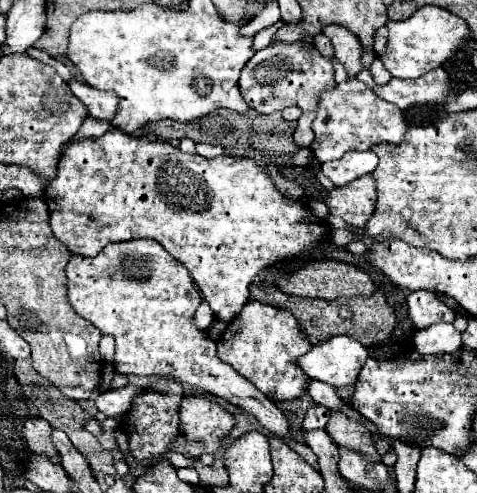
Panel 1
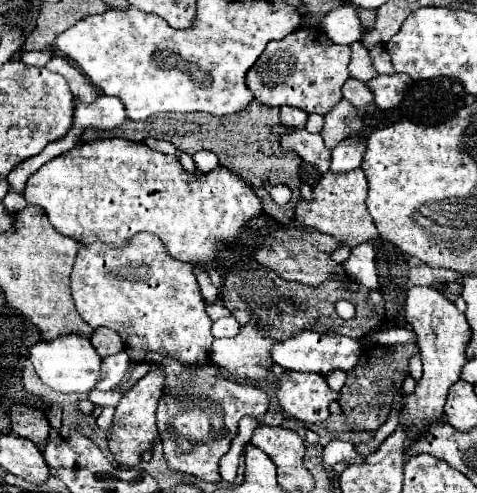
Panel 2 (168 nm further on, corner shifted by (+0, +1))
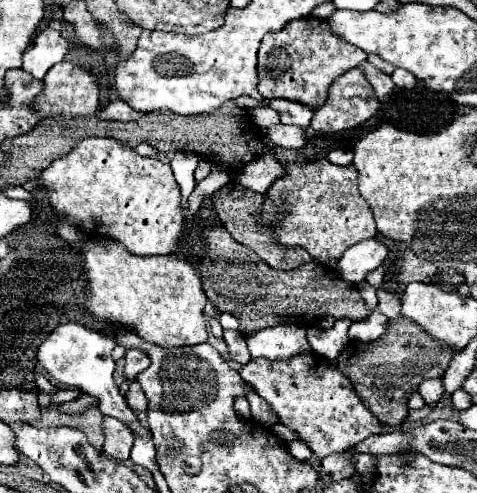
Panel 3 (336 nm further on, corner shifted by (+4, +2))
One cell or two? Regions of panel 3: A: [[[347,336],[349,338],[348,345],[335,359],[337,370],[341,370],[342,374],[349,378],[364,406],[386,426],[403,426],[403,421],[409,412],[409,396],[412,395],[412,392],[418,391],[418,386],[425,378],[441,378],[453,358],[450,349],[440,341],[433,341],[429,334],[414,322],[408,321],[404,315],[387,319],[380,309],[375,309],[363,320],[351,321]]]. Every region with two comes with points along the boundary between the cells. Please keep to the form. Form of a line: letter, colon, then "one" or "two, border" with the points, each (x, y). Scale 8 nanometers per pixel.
A: two, border (389, 319), (385, 332), (379, 337), (371, 341), (349, 341)

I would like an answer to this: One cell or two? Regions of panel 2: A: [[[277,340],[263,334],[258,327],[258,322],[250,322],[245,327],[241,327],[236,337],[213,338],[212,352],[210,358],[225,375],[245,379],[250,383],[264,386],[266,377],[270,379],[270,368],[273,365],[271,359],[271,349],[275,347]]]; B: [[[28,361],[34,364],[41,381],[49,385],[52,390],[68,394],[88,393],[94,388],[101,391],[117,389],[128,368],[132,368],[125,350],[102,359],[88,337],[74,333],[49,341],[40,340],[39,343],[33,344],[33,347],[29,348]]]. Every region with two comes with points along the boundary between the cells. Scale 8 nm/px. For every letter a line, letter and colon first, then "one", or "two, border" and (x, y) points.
A: one
B: two, border (103, 359), (100, 366), (104, 376), (95, 385), (96, 387)

